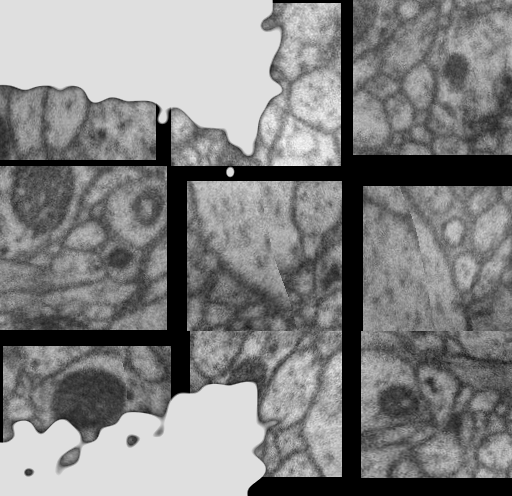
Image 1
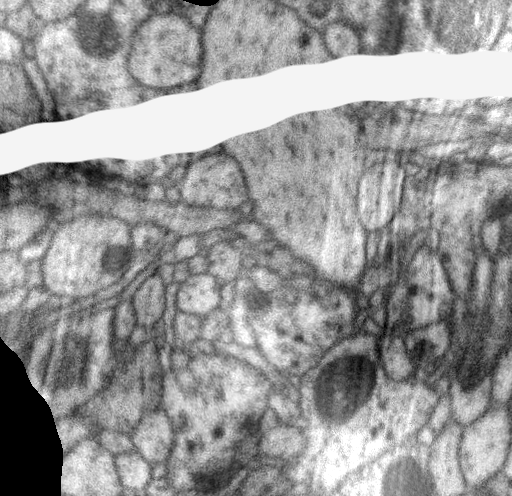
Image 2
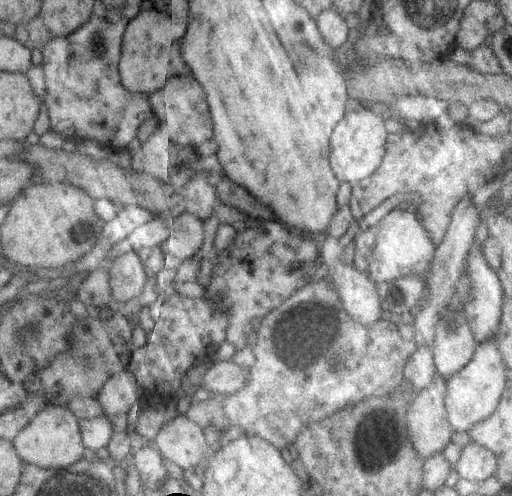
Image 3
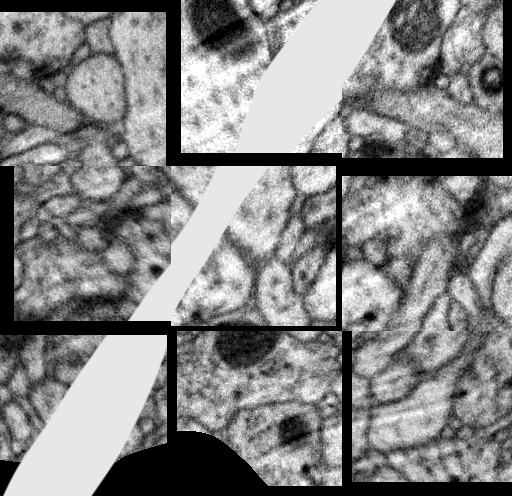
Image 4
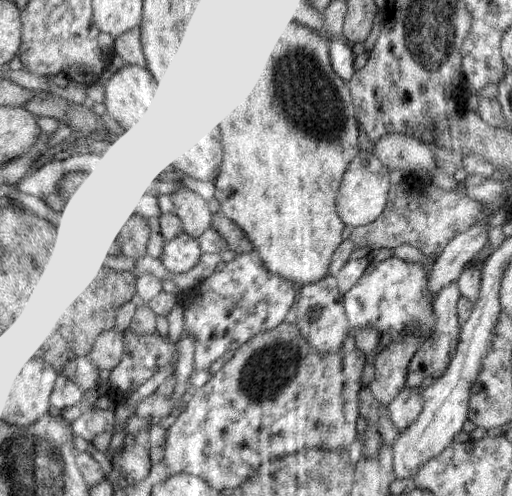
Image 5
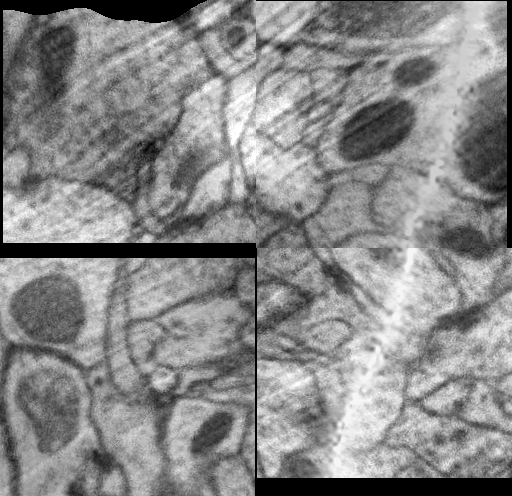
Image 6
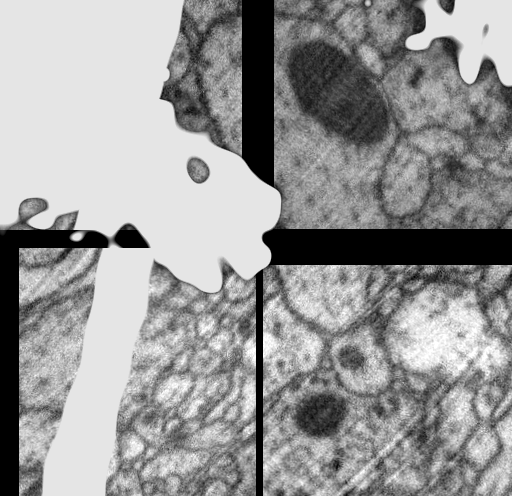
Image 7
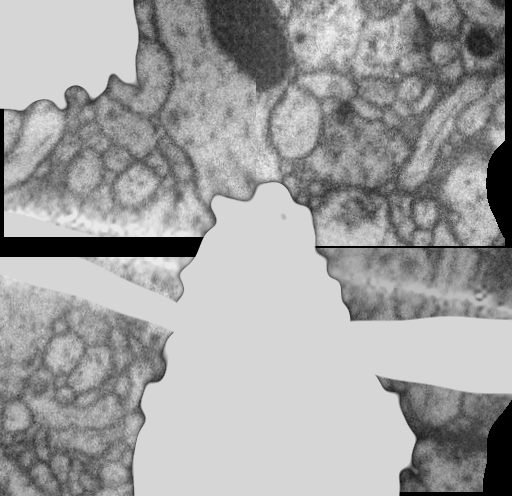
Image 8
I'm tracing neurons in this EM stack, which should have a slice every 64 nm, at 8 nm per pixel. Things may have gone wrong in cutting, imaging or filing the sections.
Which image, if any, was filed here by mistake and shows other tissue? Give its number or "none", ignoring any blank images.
6

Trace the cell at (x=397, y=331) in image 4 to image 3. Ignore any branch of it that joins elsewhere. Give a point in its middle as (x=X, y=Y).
(x=451, y=256)

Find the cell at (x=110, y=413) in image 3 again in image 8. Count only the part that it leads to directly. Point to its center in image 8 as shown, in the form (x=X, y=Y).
(x=64, y=352)

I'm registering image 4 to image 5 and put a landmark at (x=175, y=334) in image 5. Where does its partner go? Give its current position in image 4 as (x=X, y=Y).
(x=95, y=254)

